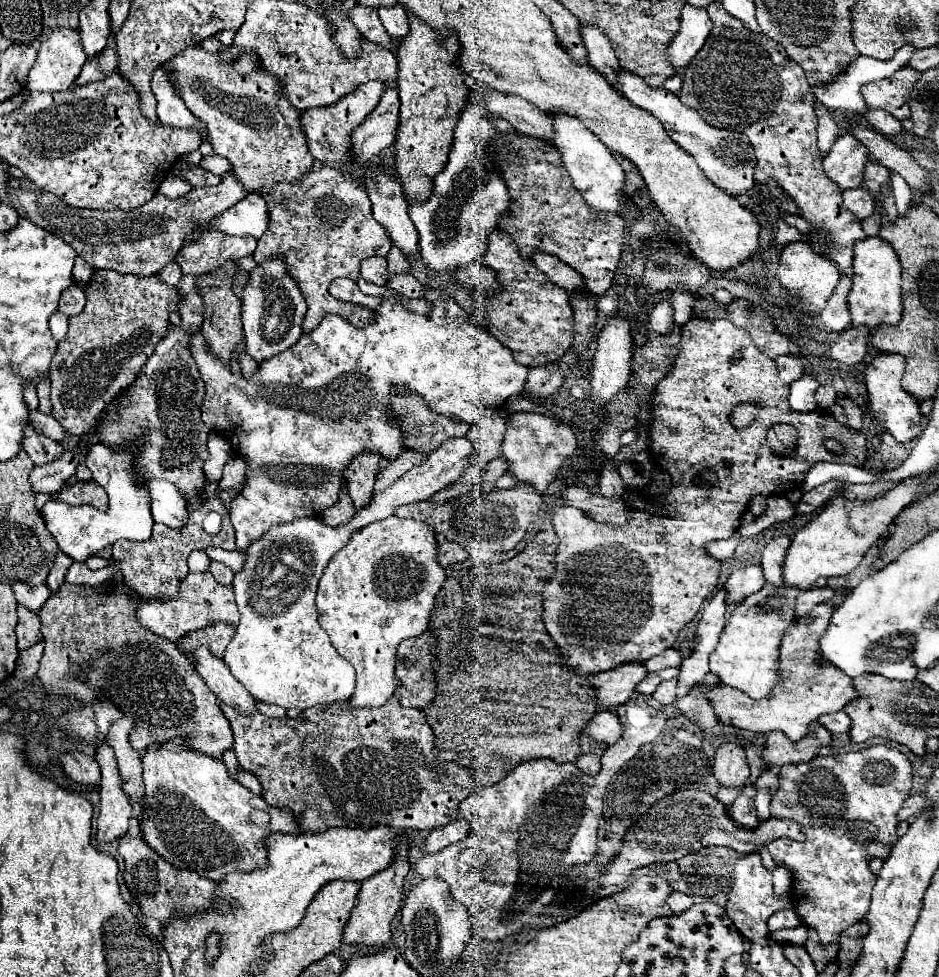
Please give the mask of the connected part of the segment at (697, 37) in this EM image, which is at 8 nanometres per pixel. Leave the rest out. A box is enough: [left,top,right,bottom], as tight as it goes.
[666,4,712,74]

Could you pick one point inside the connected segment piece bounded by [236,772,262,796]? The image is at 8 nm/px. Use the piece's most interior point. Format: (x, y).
(248, 780)

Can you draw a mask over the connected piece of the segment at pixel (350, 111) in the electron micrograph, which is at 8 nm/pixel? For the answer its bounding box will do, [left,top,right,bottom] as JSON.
[300,82,384,182]

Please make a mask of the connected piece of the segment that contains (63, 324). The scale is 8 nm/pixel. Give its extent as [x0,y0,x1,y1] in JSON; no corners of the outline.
[48,310,68,342]

